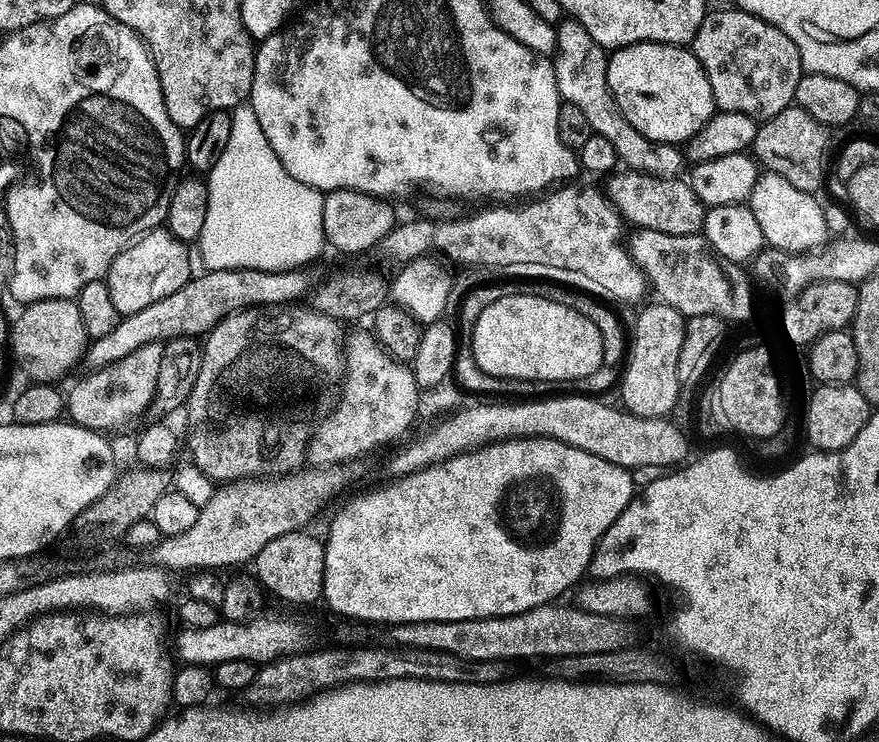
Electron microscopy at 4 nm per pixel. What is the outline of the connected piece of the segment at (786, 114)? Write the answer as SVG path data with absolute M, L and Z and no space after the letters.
M789 106L757 127L750 152L761 169L782 174L790 186L798 186L798 190L816 194L823 186L824 179L830 176L828 151L832 148L832 140L828 136L831 136L829 129L810 118L806 110Z

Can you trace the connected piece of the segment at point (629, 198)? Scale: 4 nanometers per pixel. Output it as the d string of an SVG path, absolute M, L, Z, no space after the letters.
M617 170L607 177L606 183L606 197L620 213L621 221L629 220L636 228L658 230L662 234L695 236L703 229L706 205L694 194L687 179Z

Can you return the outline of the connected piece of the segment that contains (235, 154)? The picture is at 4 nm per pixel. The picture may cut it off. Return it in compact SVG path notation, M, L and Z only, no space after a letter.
M229 146L226 150L222 150L222 158L218 158L218 162L206 176L206 183L208 185L206 222L202 225L202 234L198 241L200 260L204 263L203 267L210 272L214 270L230 270L231 268L249 268L250 270L266 270L267 272L291 272L303 269L305 267L303 264L308 264L311 260L318 259L320 251L325 251L326 248L324 231L322 230L322 206L324 205L325 193L319 192L316 188L306 186L302 182L298 182L298 178L294 178L286 170L286 166L282 166L278 154L274 154L274 150L270 150L267 146L259 146L260 148L236 147Z

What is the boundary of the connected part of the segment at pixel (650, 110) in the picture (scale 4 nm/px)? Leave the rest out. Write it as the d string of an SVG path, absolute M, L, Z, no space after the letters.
M631 44L608 57L608 85L630 126L653 144L683 145L718 109L698 58L678 44Z

